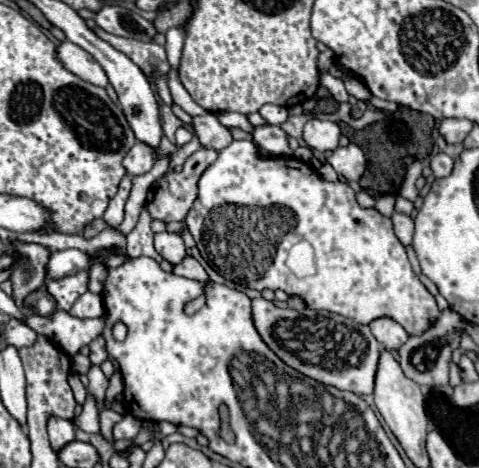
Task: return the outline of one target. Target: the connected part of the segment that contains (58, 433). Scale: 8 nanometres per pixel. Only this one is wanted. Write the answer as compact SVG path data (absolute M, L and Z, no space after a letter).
M50 416L46 428L48 428L48 438L54 450L60 450L60 446L66 446L68 442L74 440L74 424L70 420Z

